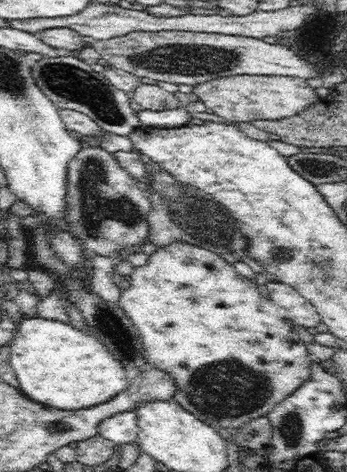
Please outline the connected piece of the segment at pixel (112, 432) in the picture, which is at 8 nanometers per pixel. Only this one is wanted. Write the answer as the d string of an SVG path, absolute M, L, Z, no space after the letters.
M134 411L122 412L110 417L99 427L99 434L103 438L116 445L137 441L139 427Z

